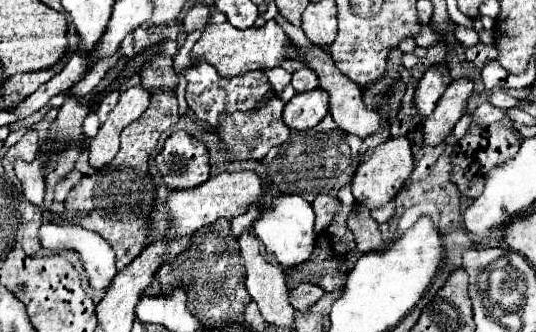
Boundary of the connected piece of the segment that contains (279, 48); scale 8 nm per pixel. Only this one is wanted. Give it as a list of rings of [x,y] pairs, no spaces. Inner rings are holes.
[[[269,20],[261,28],[249,28],[249,30],[239,30],[229,22],[225,22],[225,24],[209,24],[205,28],[201,40],[193,46],[191,58],[193,60],[201,58],[209,62],[211,66],[217,68],[221,76],[239,76],[249,70],[265,70],[281,66],[281,62],[289,58],[287,46],[293,46],[293,42],[275,20]]]

